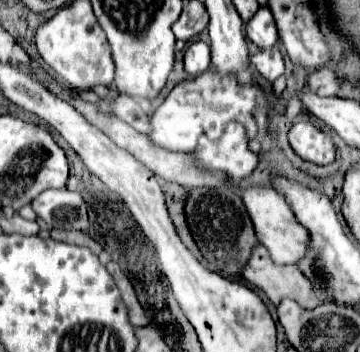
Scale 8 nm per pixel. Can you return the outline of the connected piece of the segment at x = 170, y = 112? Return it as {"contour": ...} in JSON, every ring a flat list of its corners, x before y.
{"contour":[[208,70,196,78,184,80,174,86,168,98,150,116,152,132,148,134,148,138,152,144,166,148,170,152,190,152,198,144,200,136,220,138,220,134,224,132,224,124,230,120,238,120,240,124,244,124,248,140,252,140,256,136,252,110,258,94,260,90,256,86,240,86,236,78,232,76,222,78,220,74]]}

